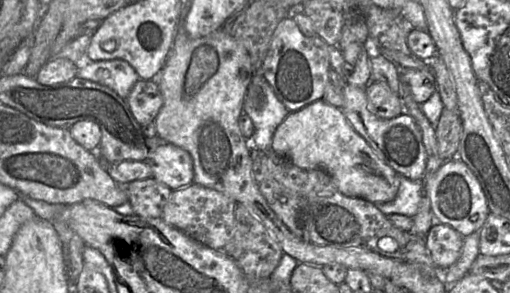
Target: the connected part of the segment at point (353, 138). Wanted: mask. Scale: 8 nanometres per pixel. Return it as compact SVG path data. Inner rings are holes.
M324 99L290 112L276 128L271 150L287 157L301 169L325 171L345 196L376 203L390 202L397 195L399 174L354 130L341 109L327 103Z

